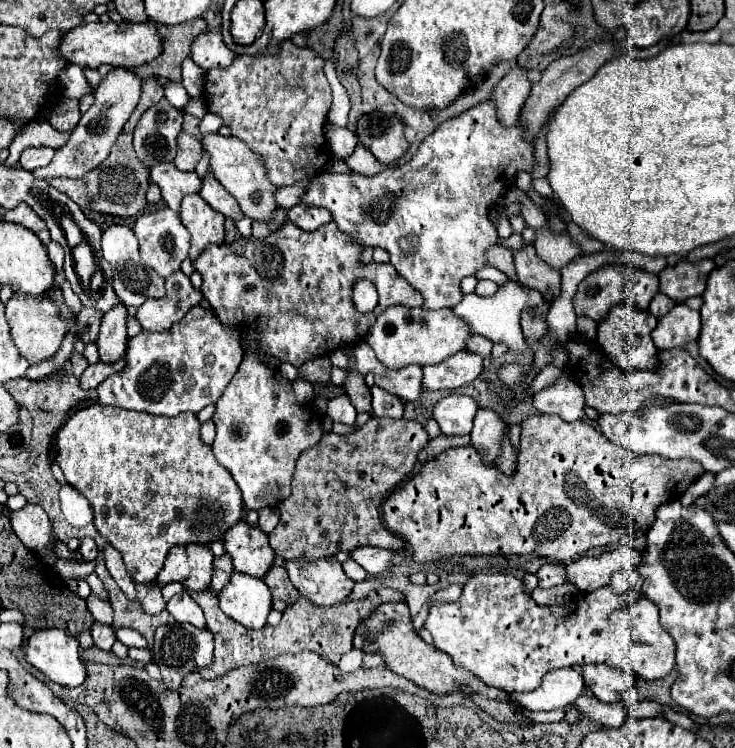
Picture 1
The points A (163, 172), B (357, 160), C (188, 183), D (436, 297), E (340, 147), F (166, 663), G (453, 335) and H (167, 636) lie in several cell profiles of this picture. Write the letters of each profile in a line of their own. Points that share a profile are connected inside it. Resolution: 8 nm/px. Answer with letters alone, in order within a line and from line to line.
A C
B
D
E
F H
G

